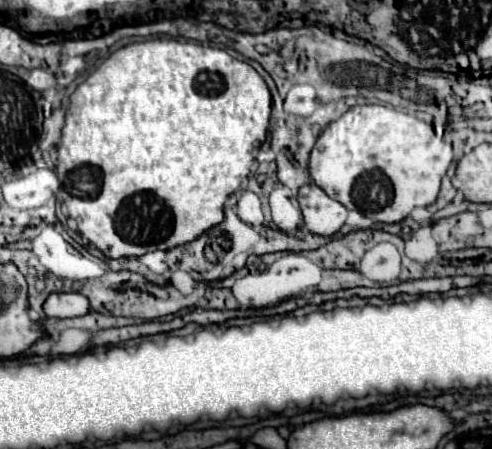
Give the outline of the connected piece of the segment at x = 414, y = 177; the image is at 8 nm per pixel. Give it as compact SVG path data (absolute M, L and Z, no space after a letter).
M358 105L332 121L318 137L310 155L310 177L328 197L346 209L356 209L372 221L400 223L414 207L426 207L436 201L440 181L452 163L452 147L434 133L434 127L414 115L386 105Z

